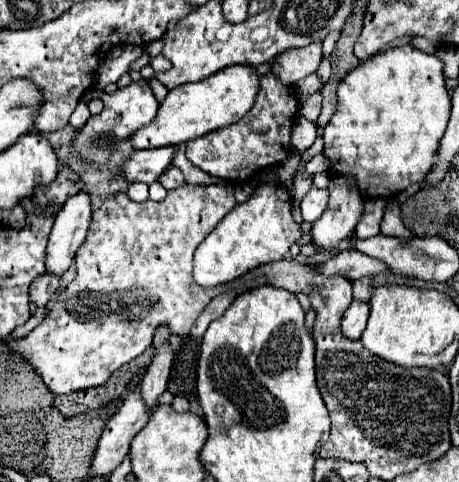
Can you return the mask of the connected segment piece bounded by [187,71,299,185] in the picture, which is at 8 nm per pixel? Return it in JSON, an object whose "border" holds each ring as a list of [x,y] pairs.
{"border":[[[269,71],[259,79],[259,93],[253,109],[249,109],[241,121],[189,141],[187,159],[195,167],[209,173],[211,177],[219,177],[235,185],[243,183],[259,169],[269,165],[279,165],[289,157],[291,153],[289,133],[297,117],[297,109],[299,109],[299,101],[295,99],[293,87],[281,83]]]}

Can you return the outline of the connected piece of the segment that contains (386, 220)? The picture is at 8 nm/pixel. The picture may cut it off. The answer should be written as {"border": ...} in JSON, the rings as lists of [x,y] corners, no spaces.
{"border":[[[391,197],[389,203],[393,203],[393,207],[385,209],[385,215],[383,215],[383,221],[381,221],[381,233],[389,235],[389,237],[397,237],[397,239],[415,239],[417,235],[413,231],[409,231],[401,223],[401,213],[399,213],[397,197]]]}

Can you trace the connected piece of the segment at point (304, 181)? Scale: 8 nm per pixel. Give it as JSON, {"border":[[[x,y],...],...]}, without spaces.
{"border":[[[305,173],[303,177],[297,177],[295,179],[295,195],[293,195],[293,219],[297,223],[303,223],[303,217],[301,217],[301,211],[299,211],[299,203],[301,203],[301,195],[305,195],[311,187],[311,177]]]}

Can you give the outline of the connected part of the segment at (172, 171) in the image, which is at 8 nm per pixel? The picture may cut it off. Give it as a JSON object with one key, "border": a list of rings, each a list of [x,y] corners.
{"border":[[[169,167],[169,171],[165,171],[165,175],[161,175],[159,183],[161,183],[167,191],[171,191],[171,189],[177,189],[179,185],[183,185],[185,181],[183,181],[183,173],[181,173],[177,167]]]}

